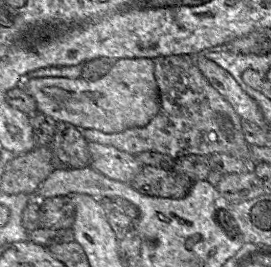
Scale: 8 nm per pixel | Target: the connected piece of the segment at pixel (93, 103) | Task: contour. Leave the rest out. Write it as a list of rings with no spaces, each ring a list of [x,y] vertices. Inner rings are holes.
[[[149,58],[118,59],[110,71],[96,81],[81,77],[39,77],[25,79],[21,85],[35,99],[37,112],[57,122],[71,123],[79,129],[117,133],[147,125],[160,110],[154,61]]]

